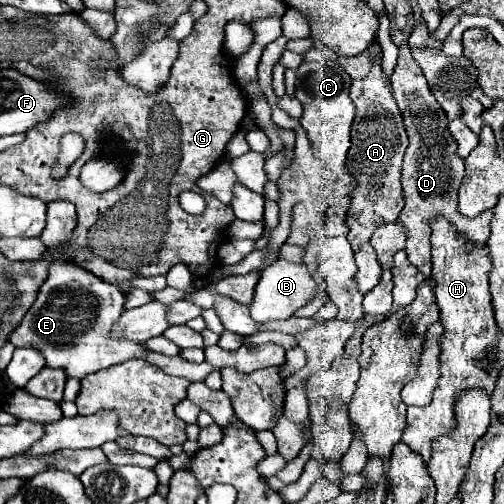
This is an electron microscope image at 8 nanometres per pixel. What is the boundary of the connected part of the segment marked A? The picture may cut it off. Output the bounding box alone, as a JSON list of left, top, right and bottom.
[347,57,409,251]

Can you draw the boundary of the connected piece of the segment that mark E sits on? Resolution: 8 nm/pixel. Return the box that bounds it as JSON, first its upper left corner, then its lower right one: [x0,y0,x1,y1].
[9,255,213,381]

